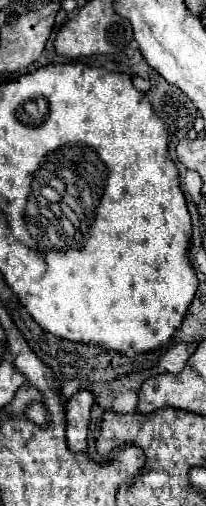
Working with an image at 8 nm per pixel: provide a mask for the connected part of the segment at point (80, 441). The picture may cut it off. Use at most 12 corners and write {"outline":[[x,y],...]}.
{"outline":[[80,389],[66,403],[66,441],[86,449],[94,397]]}

